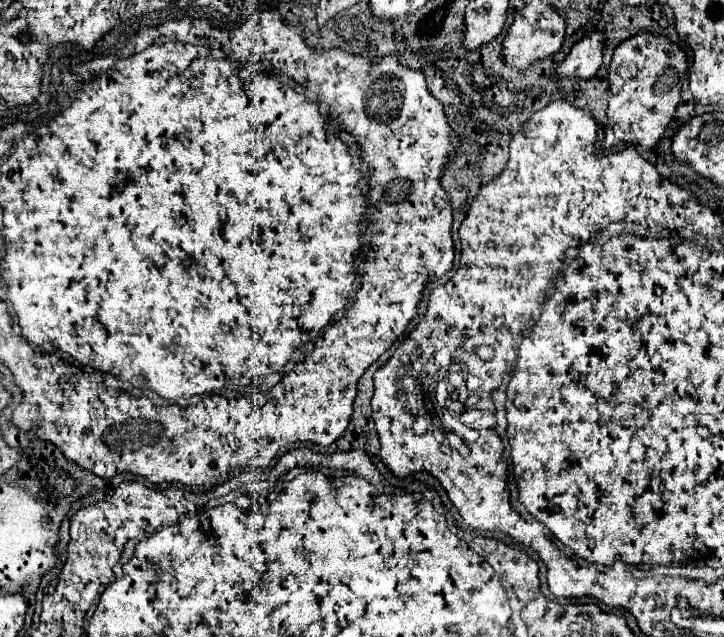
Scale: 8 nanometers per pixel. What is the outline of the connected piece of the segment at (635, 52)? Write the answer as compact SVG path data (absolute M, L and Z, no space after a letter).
M640 32L614 48L608 66L608 110L606 110L606 136L604 146L640 146L650 150L658 144L666 126L674 118L680 102L680 88L686 78L686 54L666 36Z

